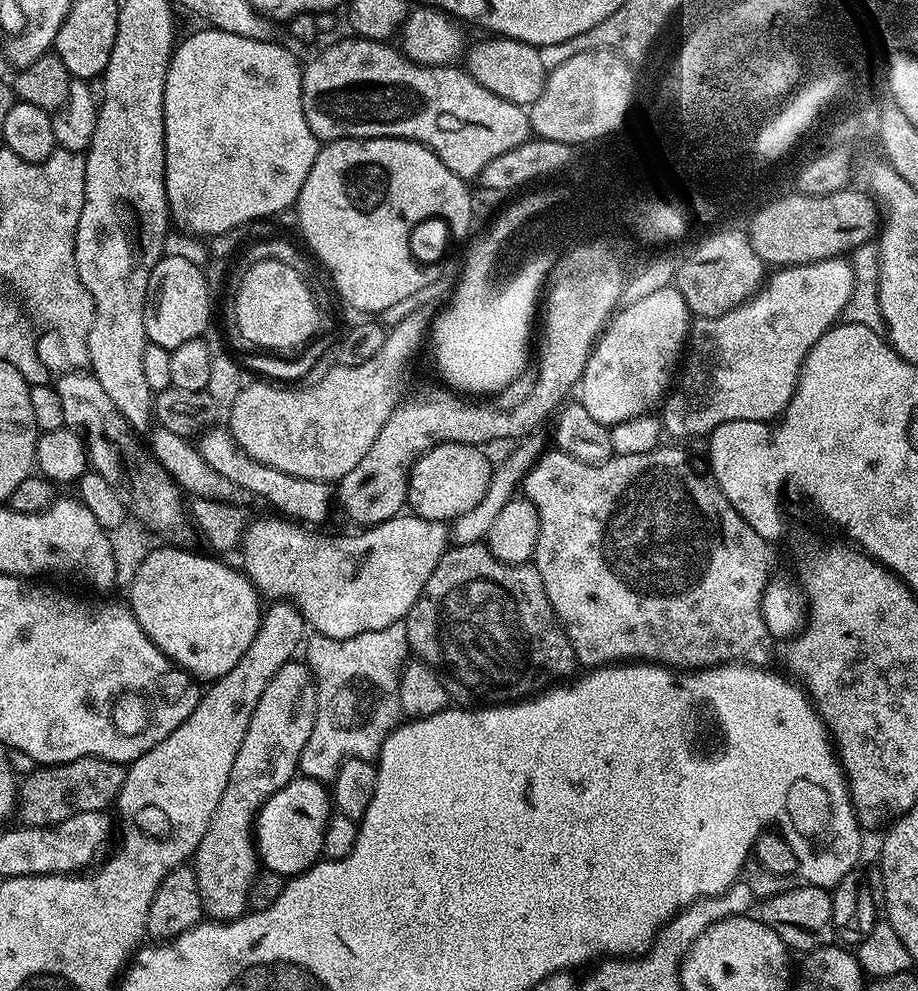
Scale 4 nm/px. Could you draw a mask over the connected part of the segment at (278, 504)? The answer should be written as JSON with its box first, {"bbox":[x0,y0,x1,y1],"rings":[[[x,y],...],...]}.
{"bbox":[195,426,334,517],"rings":[[[211,426],[199,433],[195,441],[196,449],[206,458],[222,478],[230,478],[234,486],[241,488],[249,497],[257,496],[268,504],[273,504],[277,513],[288,517],[292,512],[325,512],[331,517],[334,512],[334,488],[327,480],[311,480],[298,478],[294,474],[286,474],[282,470],[274,470],[274,466],[266,466],[250,454],[246,454],[238,446],[231,432],[224,426]]]}

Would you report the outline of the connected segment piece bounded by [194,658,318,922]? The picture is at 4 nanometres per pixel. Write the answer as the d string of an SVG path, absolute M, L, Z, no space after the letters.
M293 658L270 678L270 686L258 698L246 738L238 746L238 758L230 770L230 782L222 790L218 810L202 838L194 857L194 871L205 913L213 921L227 922L249 911L248 895L258 871L258 853L254 839L256 816L261 806L297 775L302 746L314 730L318 706L316 677L307 663Z

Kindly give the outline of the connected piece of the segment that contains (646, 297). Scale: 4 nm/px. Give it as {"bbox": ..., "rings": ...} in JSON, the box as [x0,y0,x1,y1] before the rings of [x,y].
{"bbox":[578,286,690,426],"rings":[[[661,286],[654,293],[645,291],[628,303],[600,333],[578,385],[578,402],[586,406],[586,414],[609,426],[651,413],[652,407],[665,399],[690,331],[688,307],[675,286]]]}

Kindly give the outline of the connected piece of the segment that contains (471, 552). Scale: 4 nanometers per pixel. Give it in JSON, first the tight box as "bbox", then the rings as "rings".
{"bbox":[406,542,578,702],"rings":[[[484,542],[449,547],[434,566],[434,574],[430,574],[418,602],[408,611],[406,623],[409,649],[444,679],[449,693],[460,702],[516,702],[541,686],[571,677],[578,668],[535,563],[502,562]]]}

